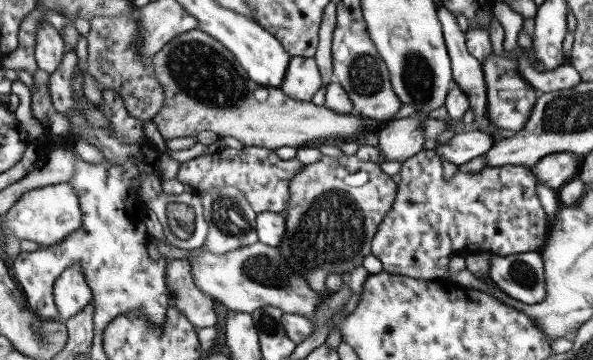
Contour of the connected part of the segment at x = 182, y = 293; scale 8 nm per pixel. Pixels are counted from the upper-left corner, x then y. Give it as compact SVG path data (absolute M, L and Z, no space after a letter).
M171 259L165 264L165 285L171 291L169 307L175 307L195 328L215 324L213 299L197 289L187 259Z

